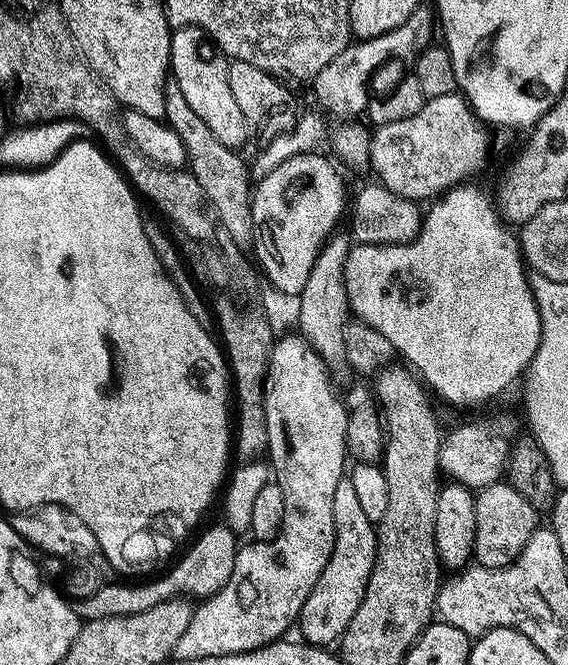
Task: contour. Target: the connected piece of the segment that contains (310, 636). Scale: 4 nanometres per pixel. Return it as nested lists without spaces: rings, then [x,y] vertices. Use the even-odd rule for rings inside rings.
[[[346,478],[334,489],[334,550],[306,598],[298,617],[298,628],[305,641],[317,646],[332,646],[343,636],[354,610],[366,594],[370,570],[376,557],[376,524],[362,510],[354,485]]]

